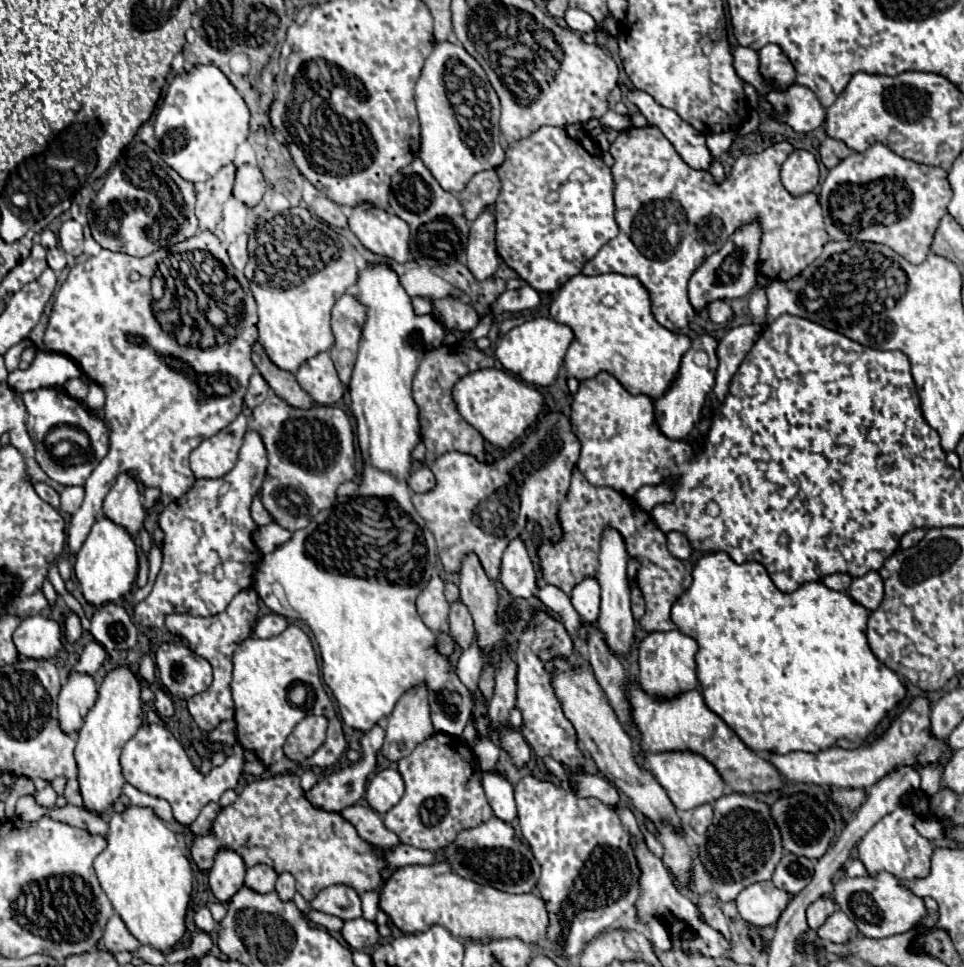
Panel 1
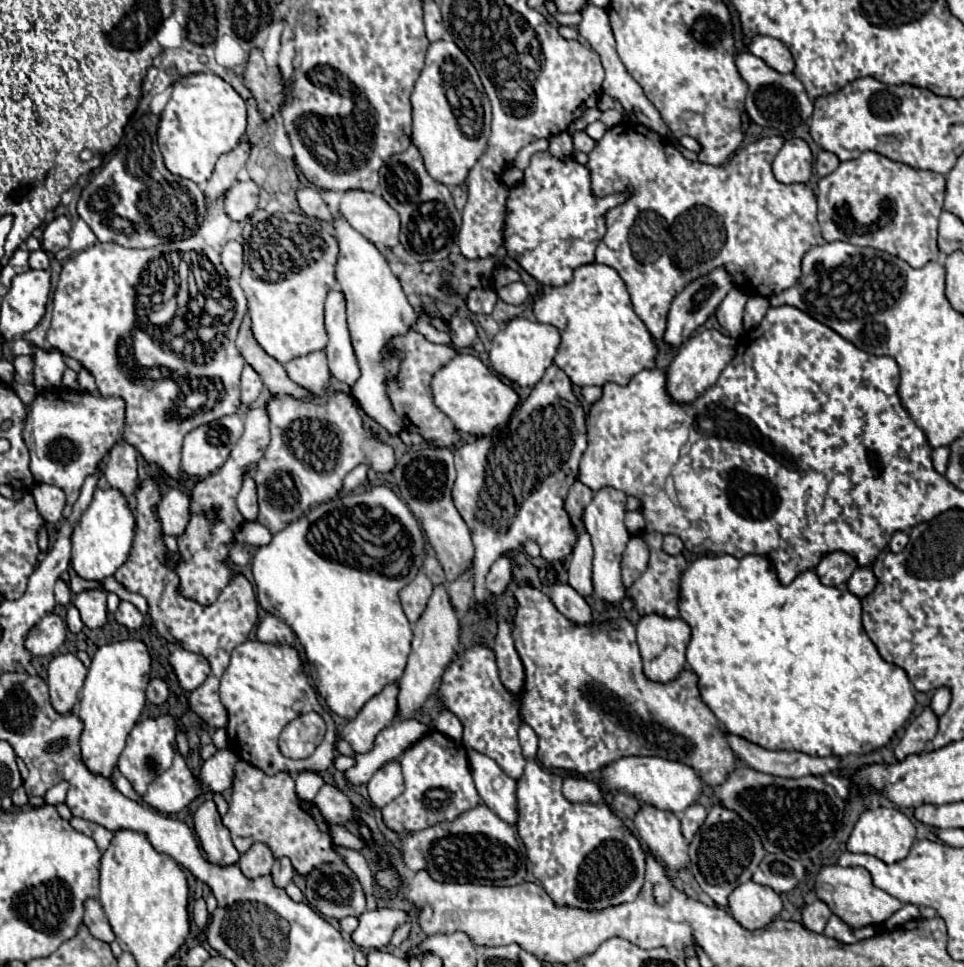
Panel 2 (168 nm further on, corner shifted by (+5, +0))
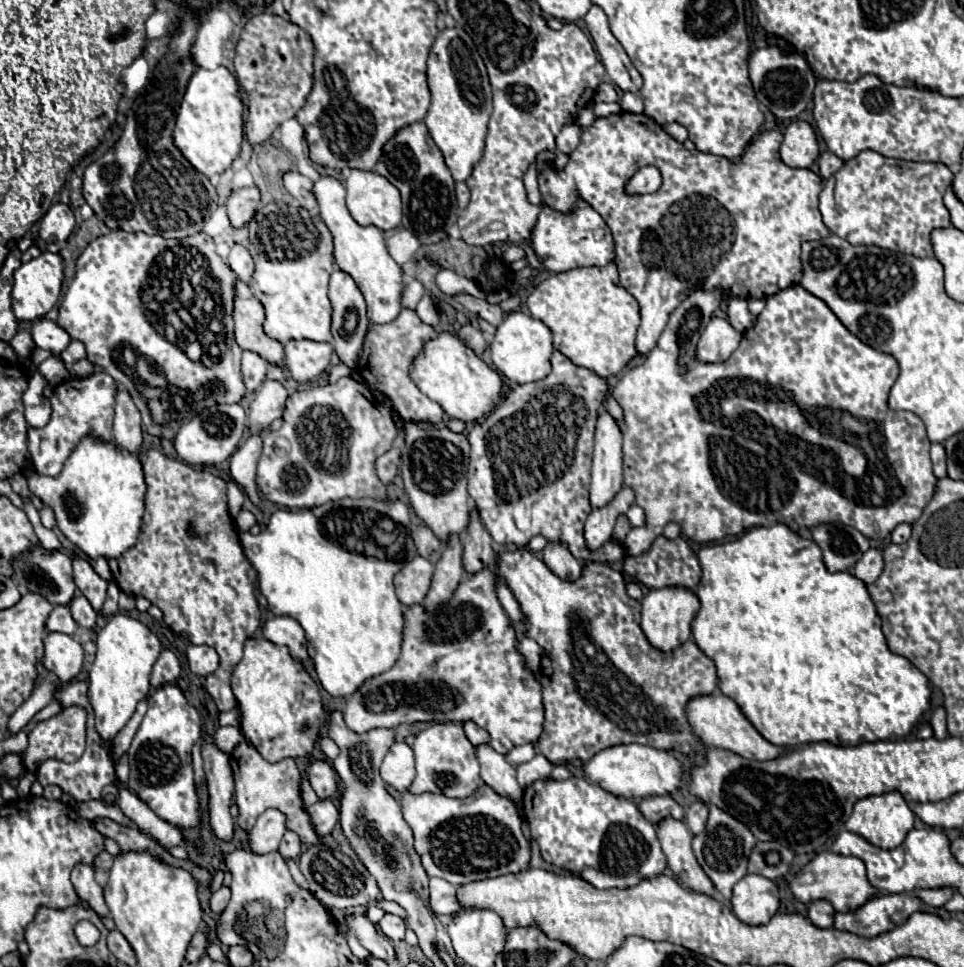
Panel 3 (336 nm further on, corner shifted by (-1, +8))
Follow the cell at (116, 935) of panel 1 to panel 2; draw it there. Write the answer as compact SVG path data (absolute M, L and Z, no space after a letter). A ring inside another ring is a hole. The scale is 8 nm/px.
M87 898L85 900L85 916L83 916L85 926L91 930L91 934L95 934L95 938L103 940L103 942L111 942L115 940L115 934L103 914L103 908L99 906L99 900Z

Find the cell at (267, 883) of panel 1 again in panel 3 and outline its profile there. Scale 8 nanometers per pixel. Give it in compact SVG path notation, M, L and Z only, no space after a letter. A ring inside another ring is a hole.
M265 810L249 834L249 848L255 854L271 854L277 850L285 834L285 816L279 810Z

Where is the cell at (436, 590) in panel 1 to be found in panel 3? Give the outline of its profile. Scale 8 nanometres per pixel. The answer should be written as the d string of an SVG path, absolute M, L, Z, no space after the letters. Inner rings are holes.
M415 556L395 576L395 592L397 592L397 598L401 600L403 606L413 606L413 604L423 602L423 598L431 586L433 570L435 570L435 566L429 560Z

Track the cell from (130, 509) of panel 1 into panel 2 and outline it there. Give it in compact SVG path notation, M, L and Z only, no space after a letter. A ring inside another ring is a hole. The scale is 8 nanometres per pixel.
M117 442L107 456L105 478L109 486L123 490L125 496L137 490L137 450L127 442Z

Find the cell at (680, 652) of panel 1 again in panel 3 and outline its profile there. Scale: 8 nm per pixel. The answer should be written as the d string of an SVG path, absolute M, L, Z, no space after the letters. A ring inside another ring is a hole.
M683 588L649 590L647 596L641 600L641 606L643 606L641 630L653 648L661 652L671 652L691 638L691 622L699 610L699 600L691 590Z

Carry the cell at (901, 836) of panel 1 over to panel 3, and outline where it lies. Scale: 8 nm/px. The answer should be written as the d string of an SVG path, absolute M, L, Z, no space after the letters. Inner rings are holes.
M889 792L889 794L881 794L881 796L869 796L863 798L855 804L851 818L847 820L845 828L861 838L865 838L869 844L883 848L883 850L893 850L897 846L901 846L901 842L905 840L905 834L909 834L909 830L913 828L915 822L915 814L911 812L911 808L907 806L905 798L899 792Z

